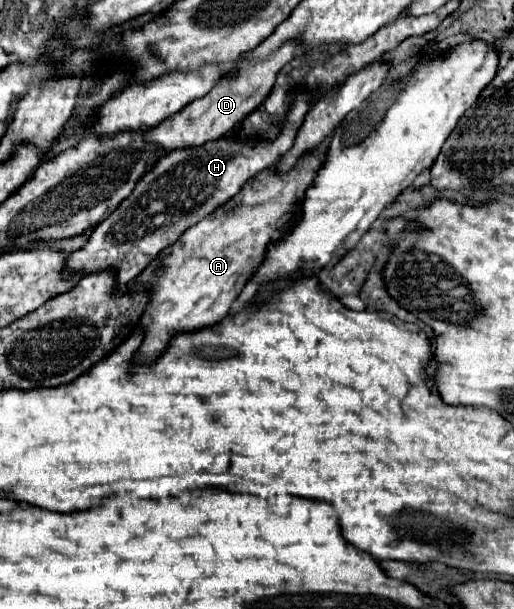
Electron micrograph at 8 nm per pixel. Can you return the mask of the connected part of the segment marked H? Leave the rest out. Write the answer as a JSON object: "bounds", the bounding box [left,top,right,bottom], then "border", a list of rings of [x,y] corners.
{"bounds":[67,95,311,285],"border":[[[295,95],[291,115],[287,115],[287,123],[283,131],[279,131],[275,143],[243,147],[243,143],[235,143],[235,139],[227,139],[225,135],[223,139],[203,143],[203,147],[187,147],[187,151],[171,151],[171,155],[161,157],[159,163],[139,179],[133,193],[95,227],[87,245],[69,255],[67,271],[93,273],[115,269],[117,285],[133,281],[165,247],[175,243],[183,231],[225,205],[259,171],[273,167],[293,147],[295,135],[309,109],[311,99],[307,99],[307,95]]]}

